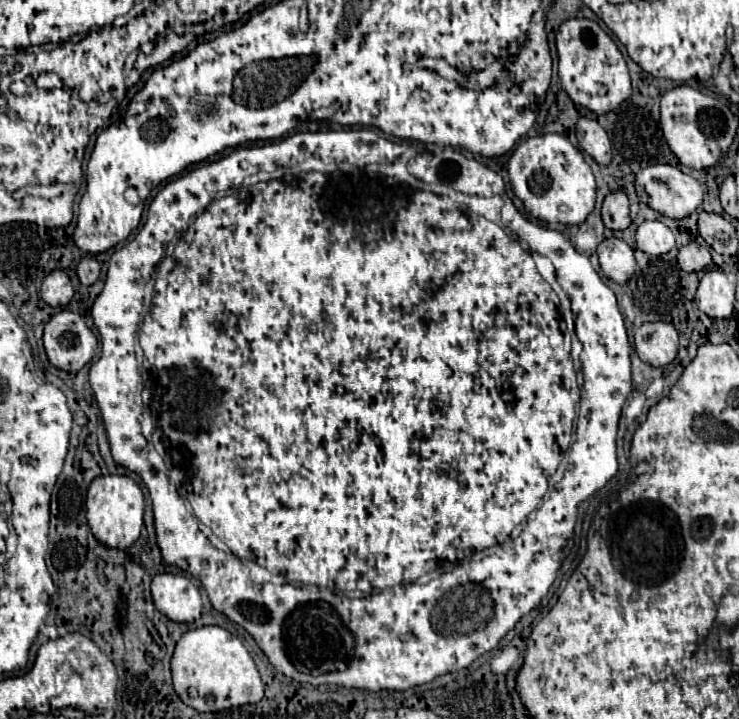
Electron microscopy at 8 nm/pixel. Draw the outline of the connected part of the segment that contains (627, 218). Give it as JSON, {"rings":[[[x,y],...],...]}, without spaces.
{"rings":[[[623,191],[609,193],[603,201],[603,223],[611,231],[623,231],[631,225],[631,213],[629,213],[629,199]]]}

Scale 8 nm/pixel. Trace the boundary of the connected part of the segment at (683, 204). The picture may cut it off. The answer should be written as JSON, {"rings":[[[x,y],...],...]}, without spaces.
{"rings":[[[653,165],[653,167],[639,171],[635,177],[635,187],[637,187],[639,197],[651,209],[659,211],[661,215],[665,215],[669,219],[677,219],[677,221],[695,213],[705,197],[705,189],[695,177],[691,177],[691,175],[679,171],[677,167],[671,167],[671,165]]]}

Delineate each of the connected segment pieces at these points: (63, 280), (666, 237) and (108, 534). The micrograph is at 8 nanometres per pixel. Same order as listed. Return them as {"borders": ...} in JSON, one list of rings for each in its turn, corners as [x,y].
{"borders":[[[[51,271],[41,285],[41,299],[51,307],[65,307],[73,297],[73,285],[65,271]]],[[[643,221],[637,227],[637,249],[649,255],[663,255],[675,247],[675,235],[661,221]]],[[[105,475],[91,481],[87,491],[87,523],[91,527],[91,533],[99,543],[113,549],[127,549],[131,547],[141,533],[143,527],[143,509],[145,499],[139,489],[139,485],[129,477],[117,477],[117,475]]]]}

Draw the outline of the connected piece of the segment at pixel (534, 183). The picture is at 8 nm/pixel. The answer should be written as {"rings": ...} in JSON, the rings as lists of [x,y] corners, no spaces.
{"rings":[[[549,133],[519,143],[509,159],[513,193],[523,201],[527,213],[539,221],[581,225],[595,207],[595,177],[581,151],[563,135]]]}

